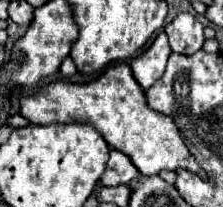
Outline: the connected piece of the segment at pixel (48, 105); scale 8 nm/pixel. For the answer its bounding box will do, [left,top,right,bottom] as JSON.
[19,62,207,178]

